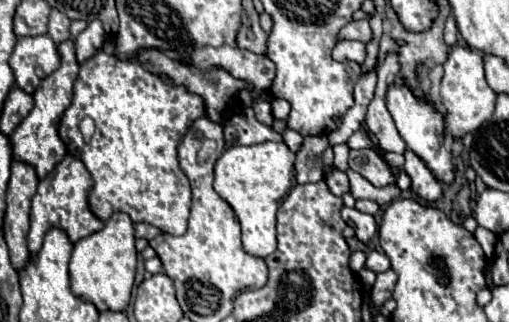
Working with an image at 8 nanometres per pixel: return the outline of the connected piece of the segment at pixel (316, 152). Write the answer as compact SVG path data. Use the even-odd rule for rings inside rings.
M324 135L306 137L302 149L296 153L296 179L298 183L316 183L322 179L324 163L322 163L322 151L328 147L328 139Z

